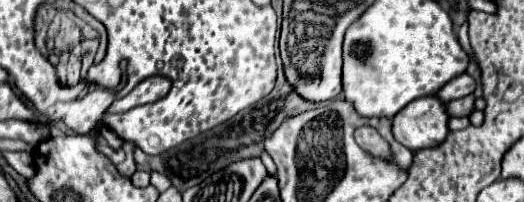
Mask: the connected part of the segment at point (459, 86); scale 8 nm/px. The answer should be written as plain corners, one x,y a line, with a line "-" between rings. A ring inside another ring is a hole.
460,74
456,78
452,78
450,82
446,82
440,90
438,90
438,98
448,102
448,100
456,100
456,98
464,98
468,94
474,92
474,78
470,78
468,74

